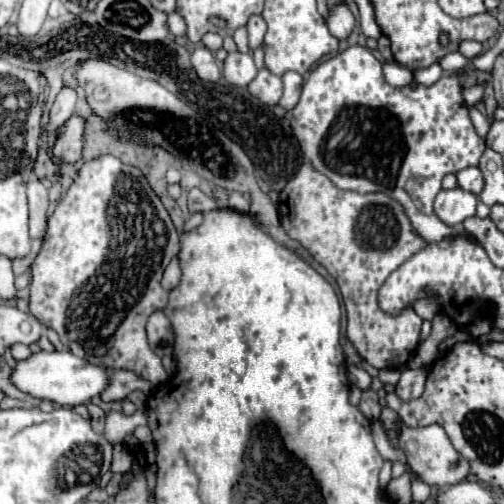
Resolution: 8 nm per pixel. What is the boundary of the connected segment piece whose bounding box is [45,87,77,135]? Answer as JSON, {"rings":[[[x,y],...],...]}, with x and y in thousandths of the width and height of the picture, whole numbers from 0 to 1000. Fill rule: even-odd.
{"rings":[[[125,173],[125,177],[117,181],[117,188],[113,188],[113,196],[109,196],[109,204],[105,204],[101,220],[97,220],[97,244],[93,244],[93,252],[89,252],[89,264],[93,264],[93,268],[109,268],[109,264],[129,248],[129,240],[133,240],[133,236],[141,232],[141,224],[145,224],[149,196],[153,196],[153,188],[149,188],[145,177]]]}

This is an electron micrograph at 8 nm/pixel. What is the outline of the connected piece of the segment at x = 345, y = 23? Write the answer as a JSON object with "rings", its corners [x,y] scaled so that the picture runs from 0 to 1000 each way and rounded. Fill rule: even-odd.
{"rings":[[[669,10],[665,18],[653,22],[653,38],[649,38],[649,54],[657,62],[661,73],[669,77],[688,77],[704,54],[704,38],[692,22],[688,10]]]}

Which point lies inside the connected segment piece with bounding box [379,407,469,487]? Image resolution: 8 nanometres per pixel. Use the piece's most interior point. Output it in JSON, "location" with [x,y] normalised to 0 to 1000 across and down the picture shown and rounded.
{"location":[853,903]}

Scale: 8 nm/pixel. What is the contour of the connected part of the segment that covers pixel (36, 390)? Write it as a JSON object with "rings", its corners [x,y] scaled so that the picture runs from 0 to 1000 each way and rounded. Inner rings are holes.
{"rings":[[[73,696],[54,716],[34,720],[22,756],[30,760],[34,772],[73,792],[93,792],[125,808],[153,808],[200,784],[208,776],[208,764],[216,764],[216,744],[220,740],[212,728],[185,724],[137,696],[105,696],[105,700]]]}

